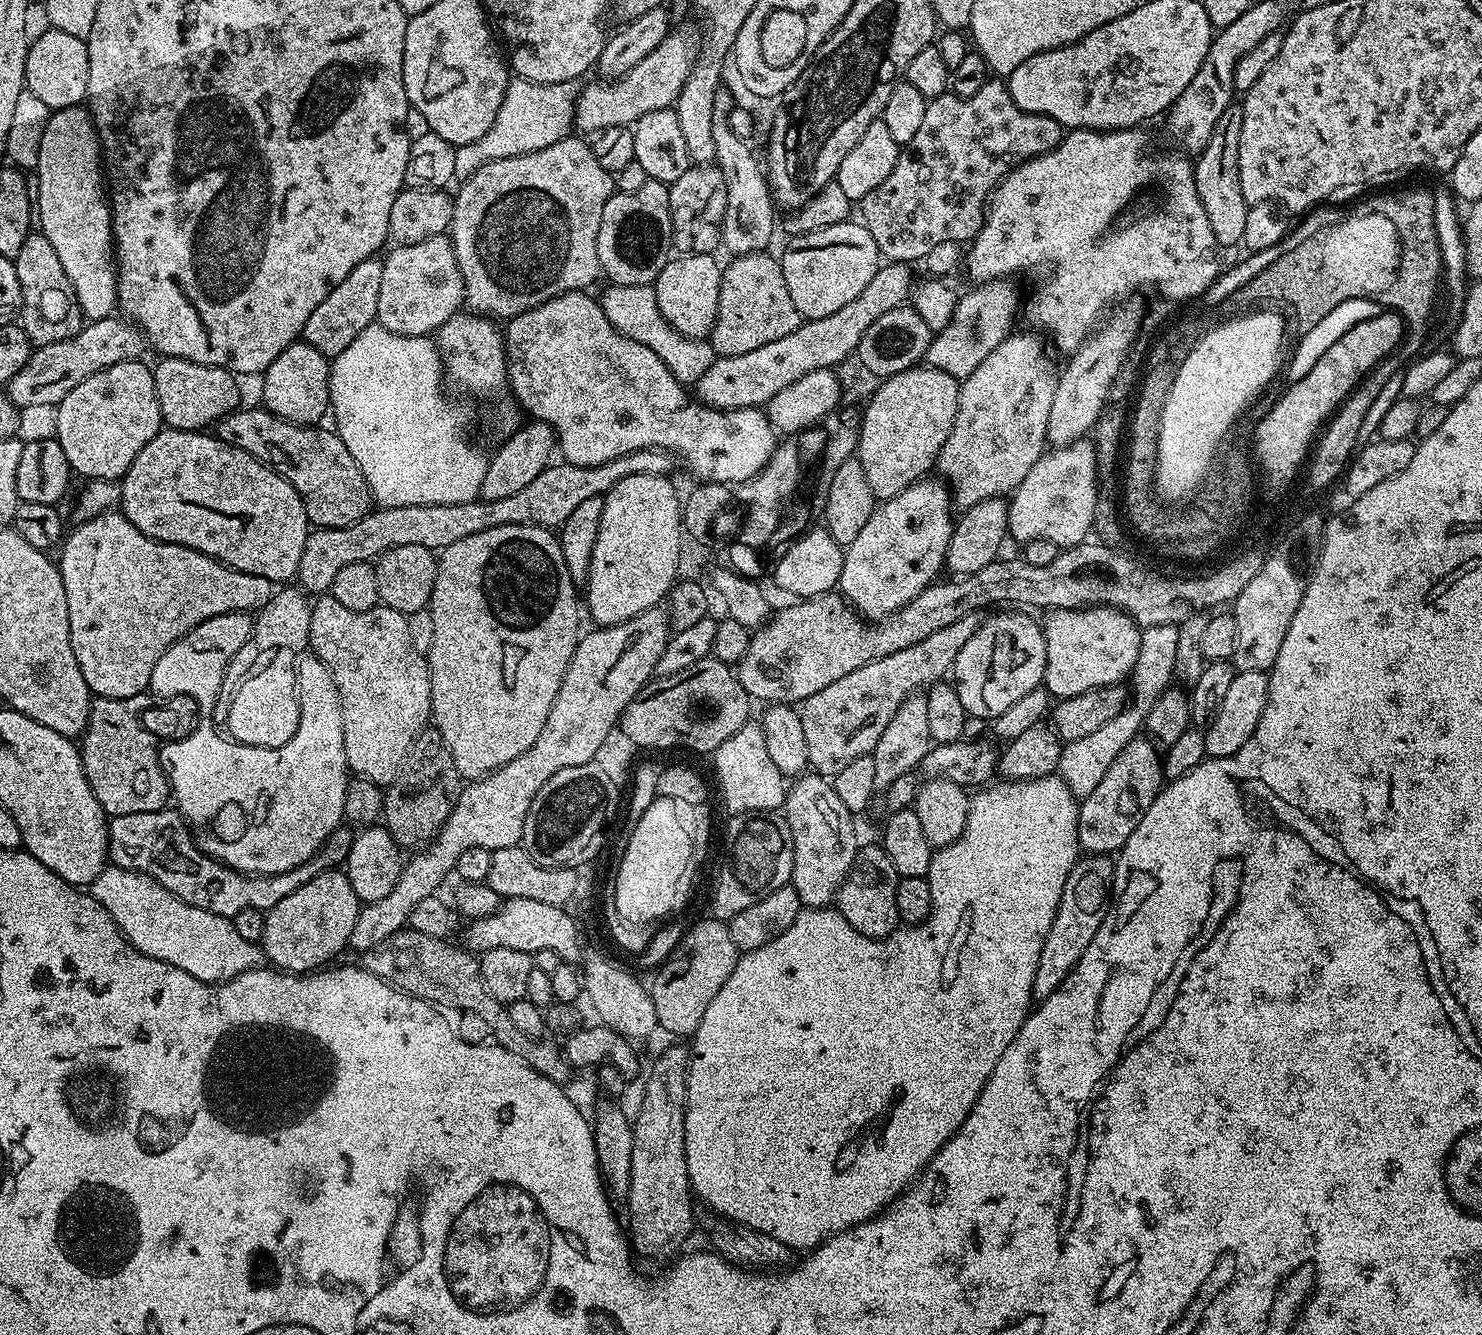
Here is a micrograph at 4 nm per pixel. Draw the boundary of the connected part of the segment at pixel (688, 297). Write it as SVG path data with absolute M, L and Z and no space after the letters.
M703 252L702 254L676 254L669 259L668 264L660 271L655 282L658 310L662 310L662 318L674 326L683 336L695 340L703 340L709 335L718 314L718 290L720 289L721 261L716 261L715 255Z

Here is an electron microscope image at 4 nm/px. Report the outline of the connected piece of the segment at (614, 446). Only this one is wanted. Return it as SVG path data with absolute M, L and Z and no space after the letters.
M581 290L555 296L546 302L542 302L536 308L531 308L522 314L518 314L513 320L507 321L506 324L508 386L511 395L516 395L517 401L515 400L515 403L521 409L524 407L529 412L529 417L550 425L556 431L559 455L564 455L561 457L574 466L602 466L604 462L610 462L614 458L634 454L636 450L660 448L663 452L671 452L679 463L681 460L697 476L695 478L697 481L729 486L742 485L747 480L753 480L758 473L762 472L778 443L777 433L774 431L772 422L767 415L760 408L724 410L723 408L709 408L707 404L700 403L699 400L690 395L689 389L685 385L674 378L674 374L670 374L666 362L662 362L662 358L658 358L658 354L654 354L654 350L650 350L650 346L642 346L642 342L634 342L634 338L626 338L626 334L614 330L614 326L608 321L606 314L602 310L599 299L595 295L593 297L588 295L592 294Z

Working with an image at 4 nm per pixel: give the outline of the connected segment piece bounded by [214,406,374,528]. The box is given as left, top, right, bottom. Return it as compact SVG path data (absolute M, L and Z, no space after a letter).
M241 406L235 412L223 416L214 425L214 435L217 440L250 453L256 460L262 461L270 468L275 468L277 474L286 478L286 482L290 482L290 486L298 490L302 498L302 506L306 506L309 525L316 528L345 528L357 524L362 517L368 515L374 501L372 493L366 486L366 478L362 478L362 470L358 470L358 462L350 458L350 450L346 450L342 438L331 427L324 427L283 420L263 406L257 408Z

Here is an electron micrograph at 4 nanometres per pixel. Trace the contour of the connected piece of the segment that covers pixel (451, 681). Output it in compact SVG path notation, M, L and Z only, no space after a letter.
M533 524L494 526L494 530L482 530L482 534L470 534L470 538L462 538L462 542L454 542L454 546L446 546L439 553L430 605L434 618L434 642L426 654L428 673L432 679L431 719L450 750L450 758L454 758L458 774L465 781L481 780L482 777L506 766L506 762L514 762L514 758L530 750L530 746L534 746L534 738L542 734L542 726L546 726L550 706L554 706L554 698L562 686L566 670L572 664L576 643L582 635L582 627L580 628L582 604L581 601L580 604L576 601L576 592L578 585L570 578L570 570L566 570L566 558L562 558L559 539L549 529L539 528Z

